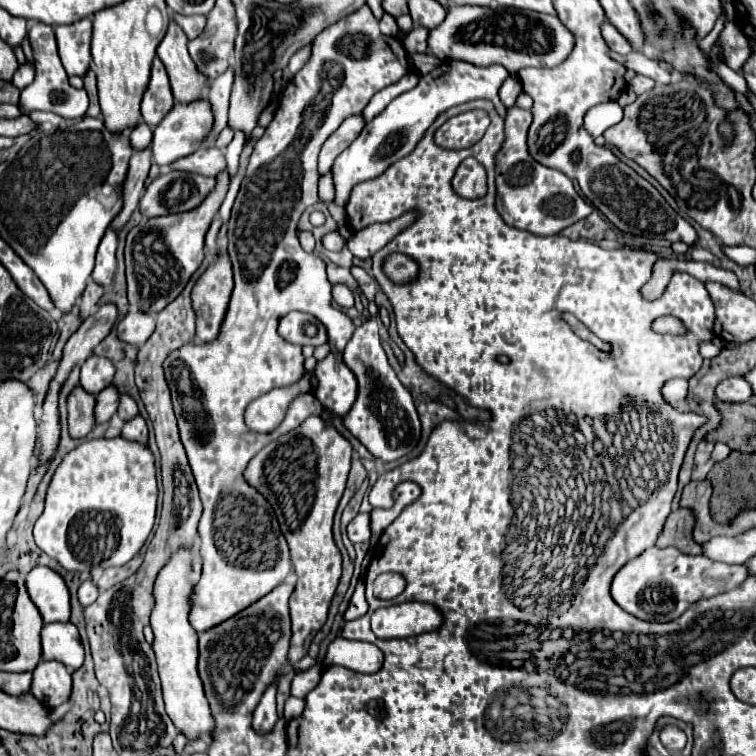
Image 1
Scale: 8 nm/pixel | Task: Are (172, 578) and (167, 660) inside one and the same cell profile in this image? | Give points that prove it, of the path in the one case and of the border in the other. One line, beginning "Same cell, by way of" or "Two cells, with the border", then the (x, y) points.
Same cell, by way of (165, 596)

